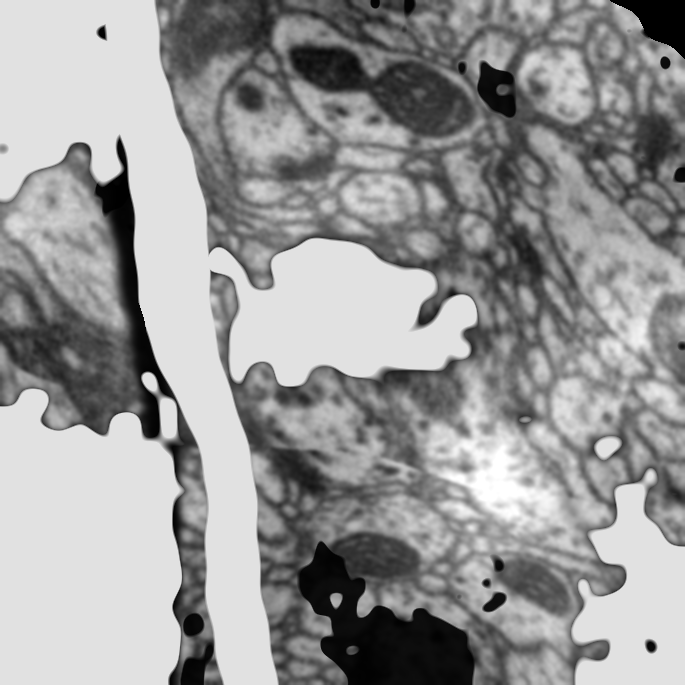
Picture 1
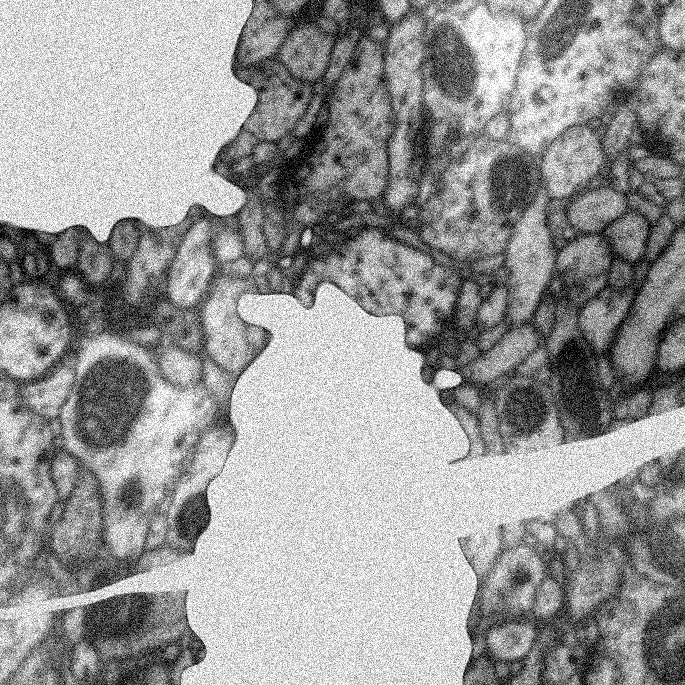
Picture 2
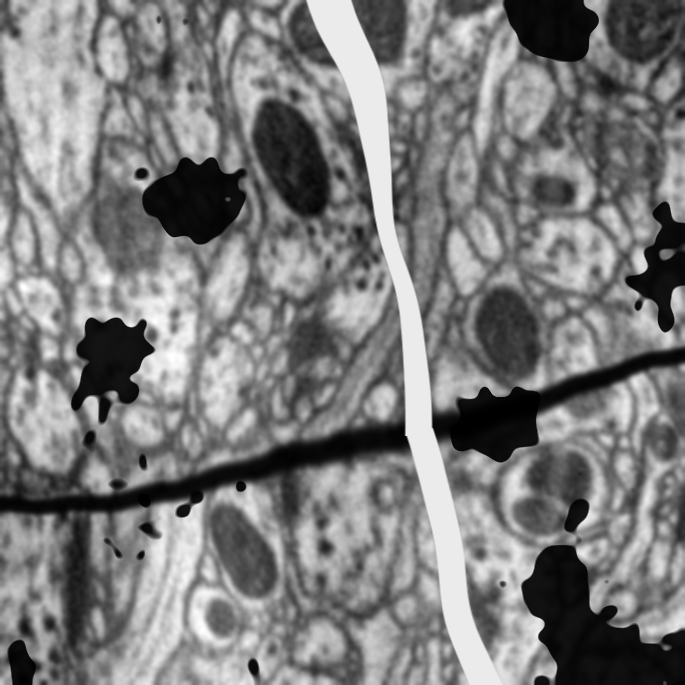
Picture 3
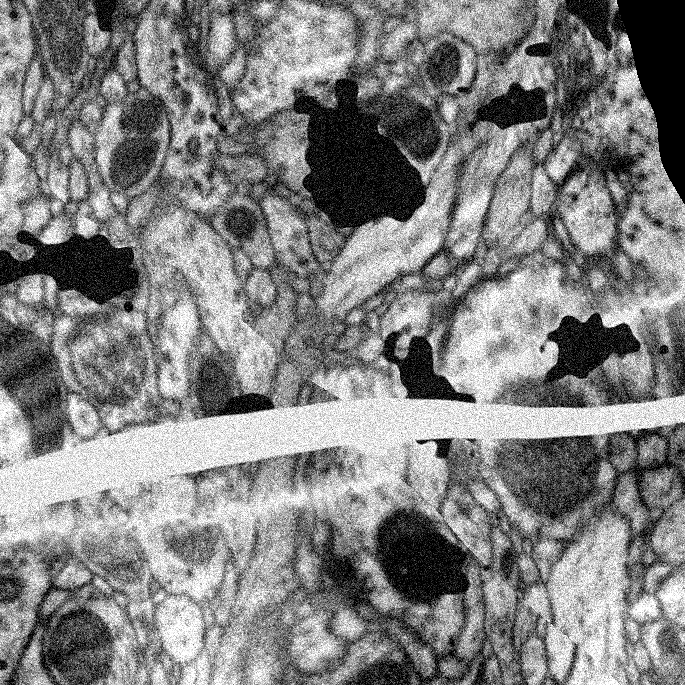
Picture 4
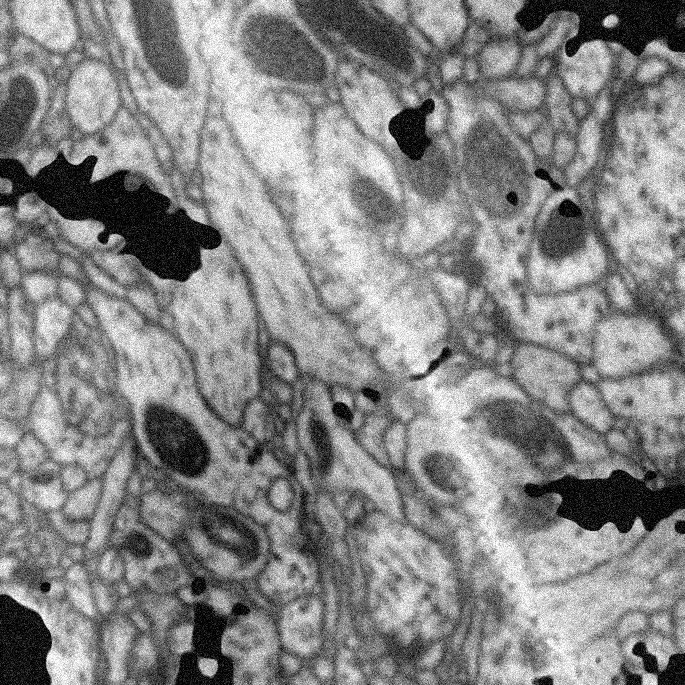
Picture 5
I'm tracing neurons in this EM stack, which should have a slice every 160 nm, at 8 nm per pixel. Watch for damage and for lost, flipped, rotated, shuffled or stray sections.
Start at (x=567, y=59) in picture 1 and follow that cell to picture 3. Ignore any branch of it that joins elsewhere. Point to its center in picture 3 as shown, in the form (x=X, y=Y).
(x=43, y=416)

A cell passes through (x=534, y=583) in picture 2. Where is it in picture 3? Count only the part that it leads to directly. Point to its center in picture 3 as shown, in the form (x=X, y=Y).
(x=562, y=494)

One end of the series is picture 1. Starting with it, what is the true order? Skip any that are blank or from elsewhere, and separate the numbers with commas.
1, 2, 3, 4, 5

